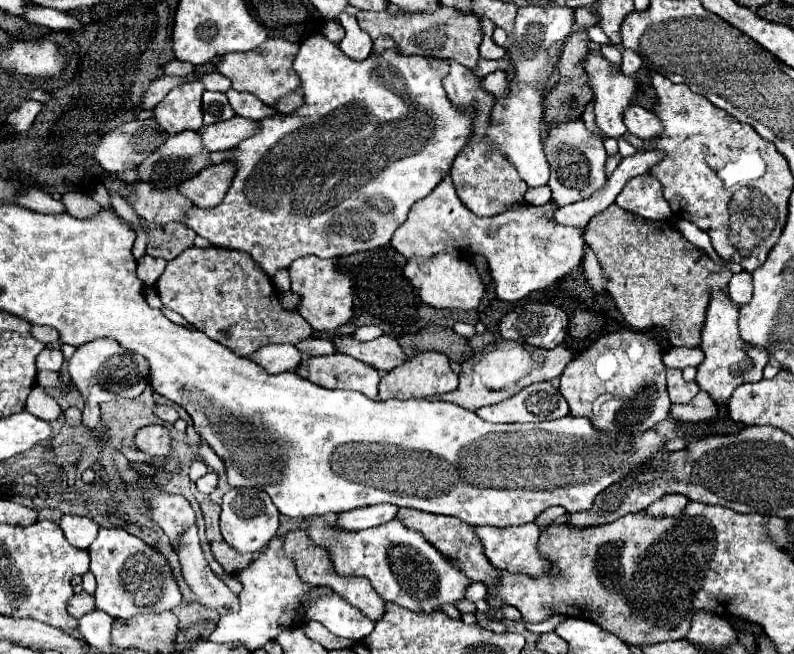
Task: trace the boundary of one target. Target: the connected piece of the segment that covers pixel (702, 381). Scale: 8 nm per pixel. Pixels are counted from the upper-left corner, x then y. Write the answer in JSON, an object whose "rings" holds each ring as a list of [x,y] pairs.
{"rings":[[[724,292],[712,294],[700,348],[706,354],[706,358],[698,366],[696,384],[702,390],[706,390],[714,398],[714,402],[728,402],[728,398],[740,384],[762,380],[762,370],[770,358],[768,352],[744,346],[744,342],[738,338],[738,306],[732,304],[732,300]]]}

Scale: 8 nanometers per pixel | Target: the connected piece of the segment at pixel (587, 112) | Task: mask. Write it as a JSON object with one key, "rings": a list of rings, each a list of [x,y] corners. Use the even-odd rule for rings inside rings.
{"rings":[[[588,102],[588,106],[584,108],[584,114],[582,114],[582,120],[586,122],[588,130],[592,130],[594,134],[600,134],[602,138],[606,138],[606,136],[598,130],[598,126],[596,126],[596,122],[594,122],[594,102]]]}

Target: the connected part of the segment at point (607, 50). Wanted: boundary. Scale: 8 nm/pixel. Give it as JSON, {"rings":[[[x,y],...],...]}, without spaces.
{"rings":[[[606,44],[606,46],[600,48],[600,52],[602,52],[602,56],[604,56],[612,66],[620,66],[620,62],[622,62],[622,54],[620,54],[620,50],[618,50],[616,46]]]}

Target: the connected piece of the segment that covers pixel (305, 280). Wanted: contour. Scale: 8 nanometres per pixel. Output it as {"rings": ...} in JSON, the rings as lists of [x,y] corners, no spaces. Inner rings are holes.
{"rings":[[[304,256],[290,264],[288,268],[292,280],[292,292],[300,296],[298,312],[310,322],[314,330],[336,330],[348,324],[354,316],[352,310],[352,280],[338,270],[338,260],[320,260],[318,256]]]}

